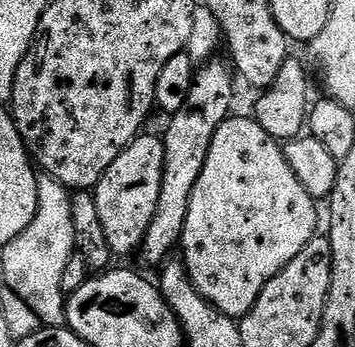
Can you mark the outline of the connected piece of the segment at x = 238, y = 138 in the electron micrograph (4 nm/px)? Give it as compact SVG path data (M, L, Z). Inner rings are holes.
M232 115L225 123L221 123L221 127L217 127L217 135L213 135L213 143L209 147L209 159L205 159L205 167L201 167L201 175L197 179L197 187L193 187L193 195L189 199L189 215L181 242L181 253L183 249L181 260L187 269L193 287L197 287L199 294L212 307L227 317L242 319L253 307L253 303L257 303L261 291L265 291L265 283L269 283L269 279L273 279L273 275L277 275L289 263L293 263L293 259L297 259L297 255L301 255L301 251L305 251L305 247L317 236L318 229L315 228L318 225L321 225L320 206L311 198L309 191L305 191L305 187L301 187L301 183L297 183L297 175L293 175L293 169L289 167L283 154L283 145L271 138L265 131L265 127L258 125L254 116Z

